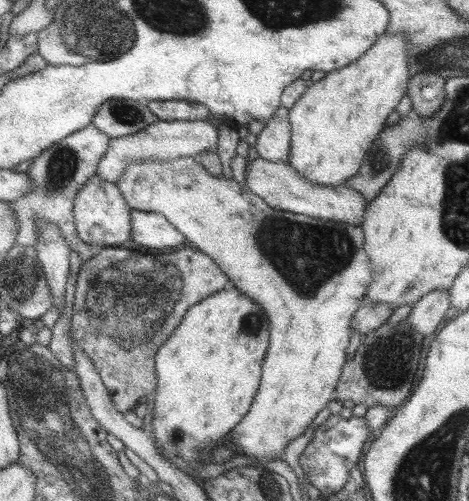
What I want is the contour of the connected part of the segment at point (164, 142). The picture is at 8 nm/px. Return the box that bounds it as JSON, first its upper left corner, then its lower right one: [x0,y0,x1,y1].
[94,121,217,184]

